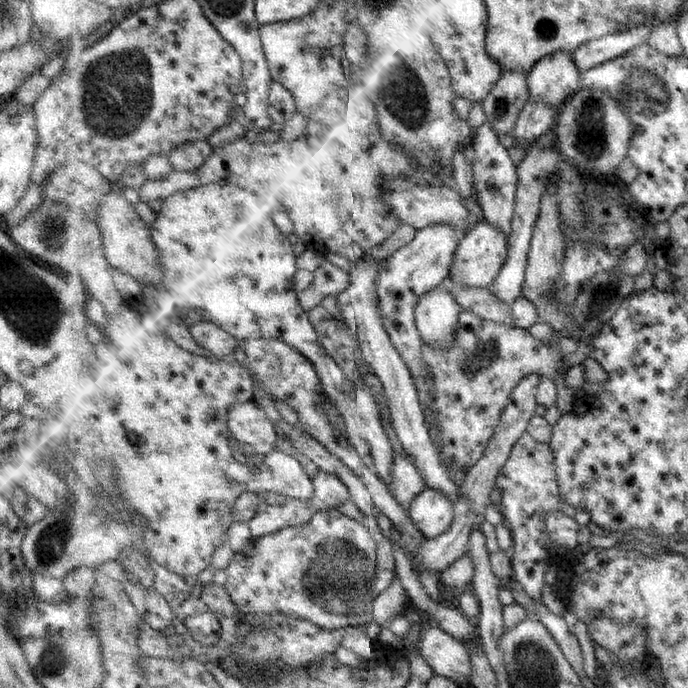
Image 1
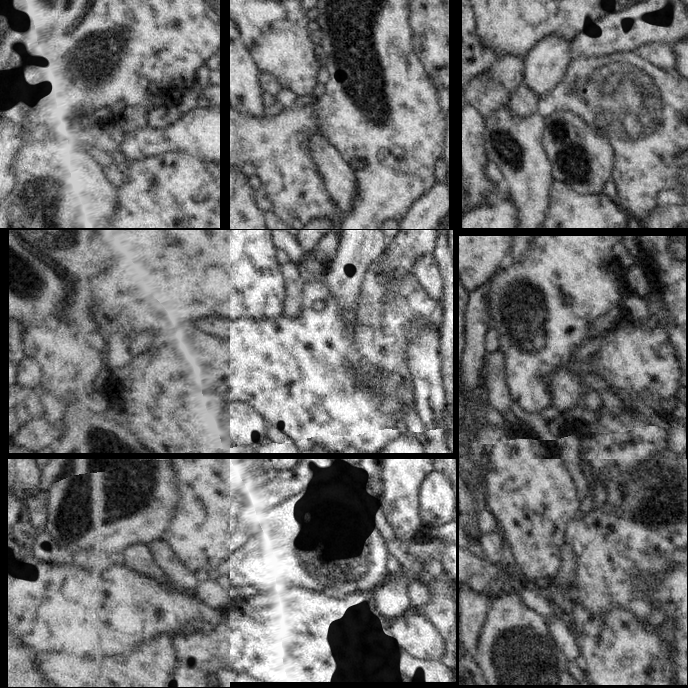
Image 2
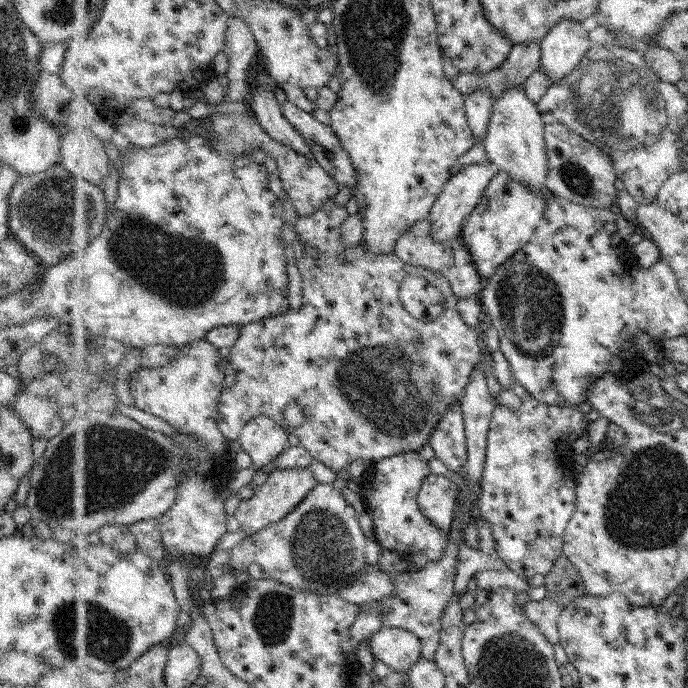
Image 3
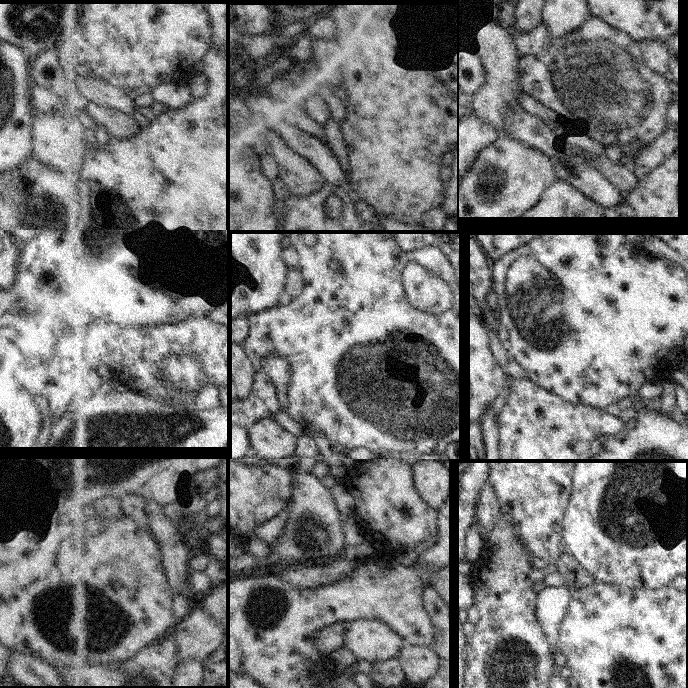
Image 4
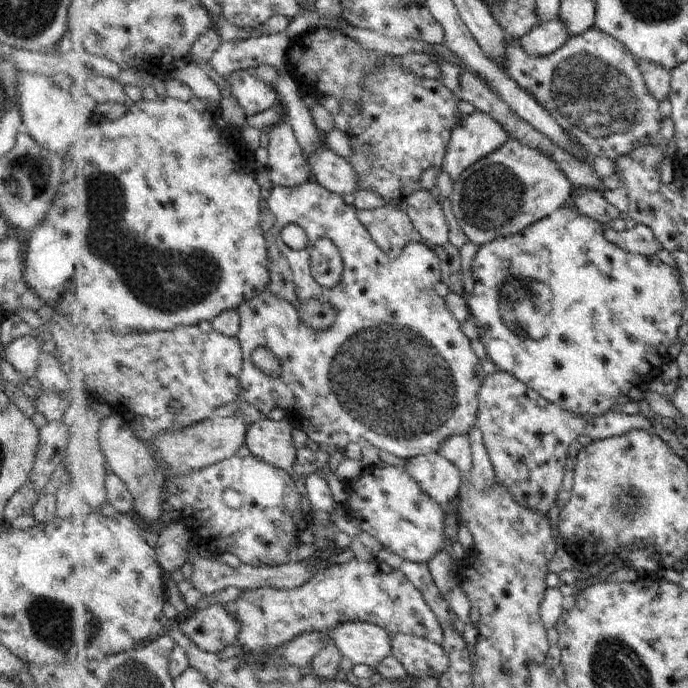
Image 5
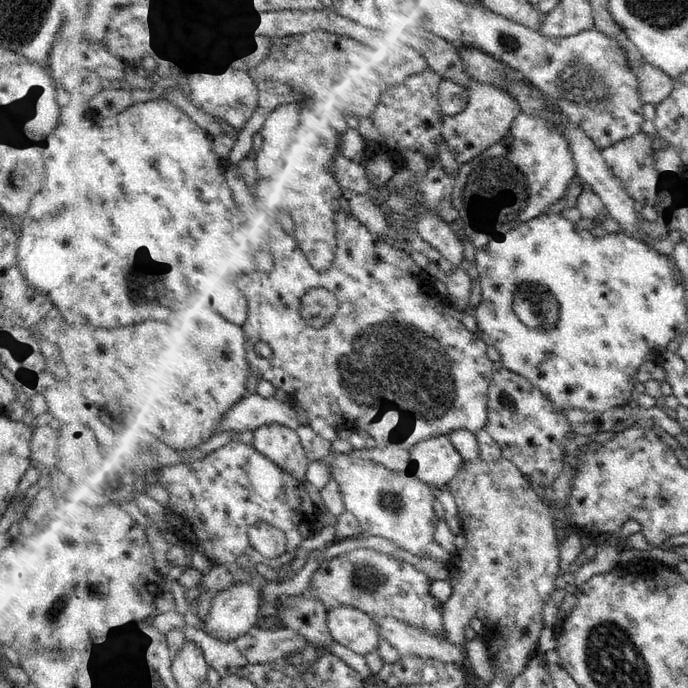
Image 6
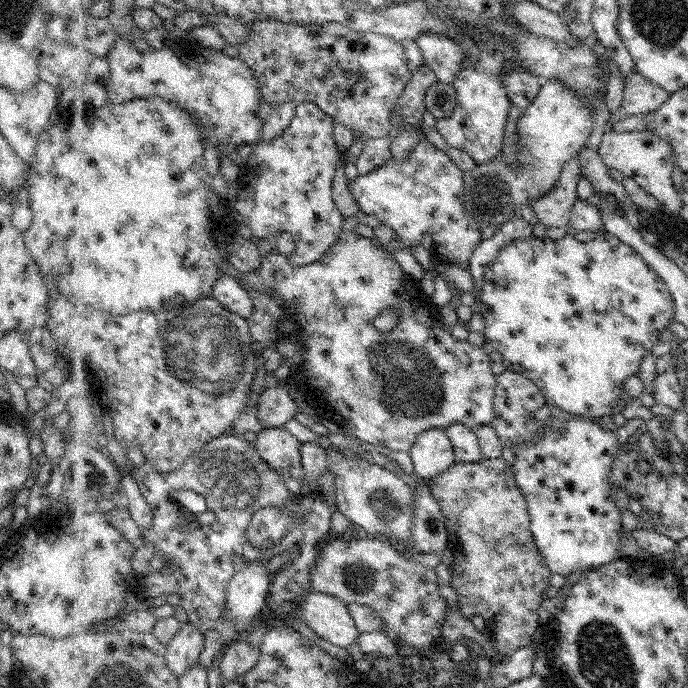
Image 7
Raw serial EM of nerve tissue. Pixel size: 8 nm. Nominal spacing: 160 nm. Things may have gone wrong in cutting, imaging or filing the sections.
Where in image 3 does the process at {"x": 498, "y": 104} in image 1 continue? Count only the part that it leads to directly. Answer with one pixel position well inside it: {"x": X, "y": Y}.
{"x": 524, "y": 61}

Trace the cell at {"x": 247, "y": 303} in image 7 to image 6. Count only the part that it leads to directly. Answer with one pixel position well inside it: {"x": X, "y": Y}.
{"x": 231, "y": 303}

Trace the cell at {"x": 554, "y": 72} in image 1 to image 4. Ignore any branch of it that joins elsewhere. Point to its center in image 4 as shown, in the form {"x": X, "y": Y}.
{"x": 567, "y": 10}

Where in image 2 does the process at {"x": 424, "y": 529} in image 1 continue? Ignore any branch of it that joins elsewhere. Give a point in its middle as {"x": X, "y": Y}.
{"x": 439, "y": 504}

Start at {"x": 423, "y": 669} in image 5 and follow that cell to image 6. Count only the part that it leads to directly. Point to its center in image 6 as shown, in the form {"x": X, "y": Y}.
{"x": 408, "y": 641}

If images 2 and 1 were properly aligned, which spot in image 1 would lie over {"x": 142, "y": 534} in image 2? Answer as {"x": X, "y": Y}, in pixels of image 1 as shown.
{"x": 127, "y": 537}

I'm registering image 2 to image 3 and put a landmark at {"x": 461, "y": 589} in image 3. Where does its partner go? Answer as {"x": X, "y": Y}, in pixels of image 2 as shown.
{"x": 465, "y": 577}

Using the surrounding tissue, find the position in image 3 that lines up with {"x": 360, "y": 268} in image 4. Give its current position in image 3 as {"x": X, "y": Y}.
{"x": 353, "y": 269}

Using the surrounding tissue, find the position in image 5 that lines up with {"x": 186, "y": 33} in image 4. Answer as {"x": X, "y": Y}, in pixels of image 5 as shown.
{"x": 195, "y": 25}

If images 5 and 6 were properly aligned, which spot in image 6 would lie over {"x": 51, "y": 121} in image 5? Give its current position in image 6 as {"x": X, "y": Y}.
{"x": 47, "y": 126}

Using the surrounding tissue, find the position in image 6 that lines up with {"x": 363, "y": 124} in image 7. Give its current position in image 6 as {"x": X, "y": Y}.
{"x": 366, "y": 119}

